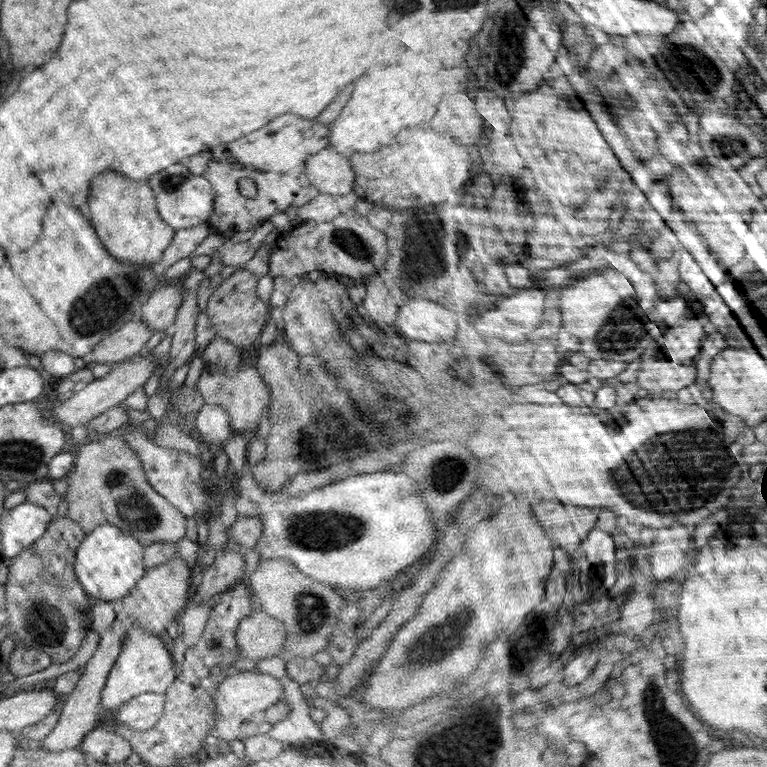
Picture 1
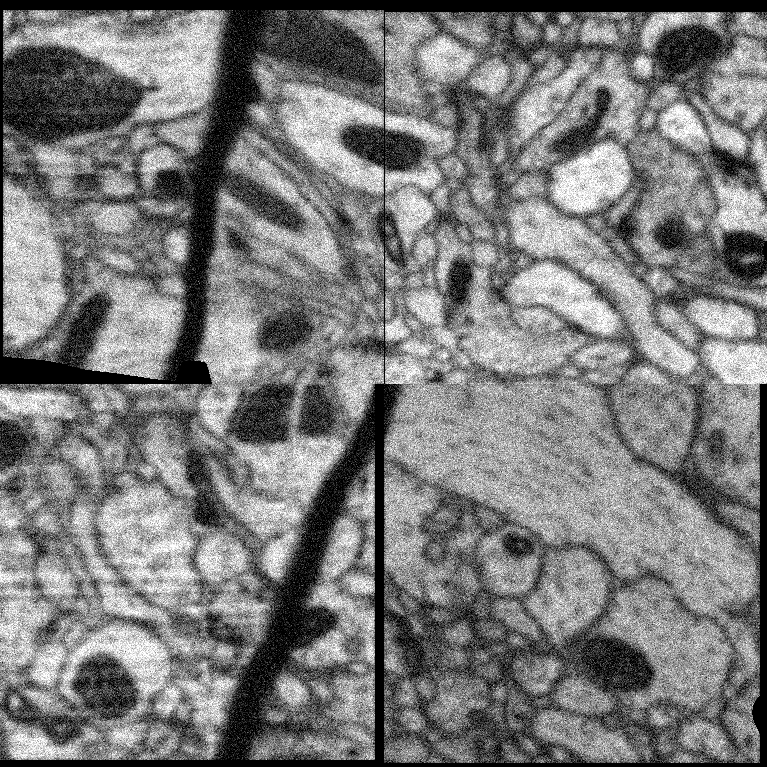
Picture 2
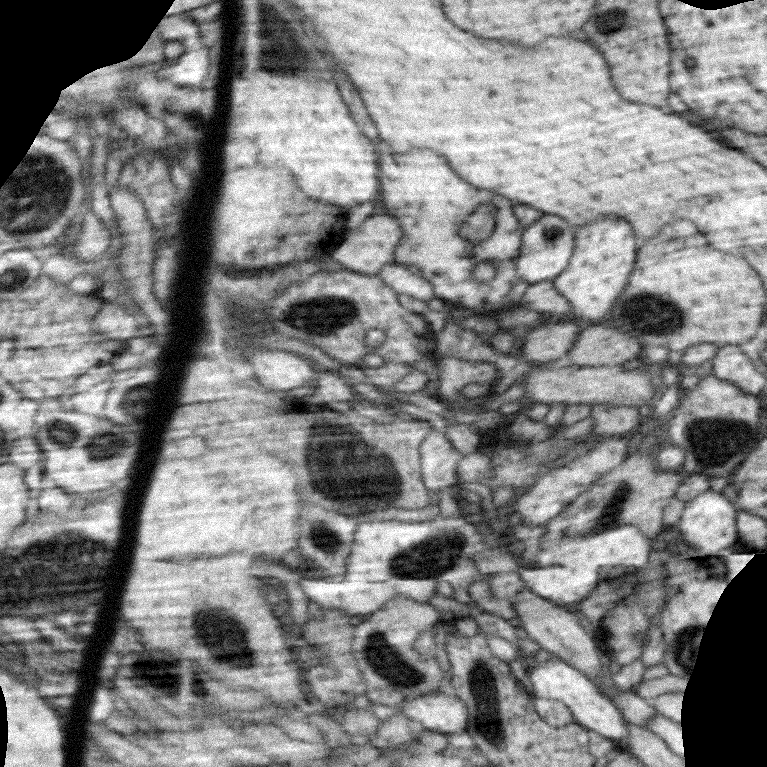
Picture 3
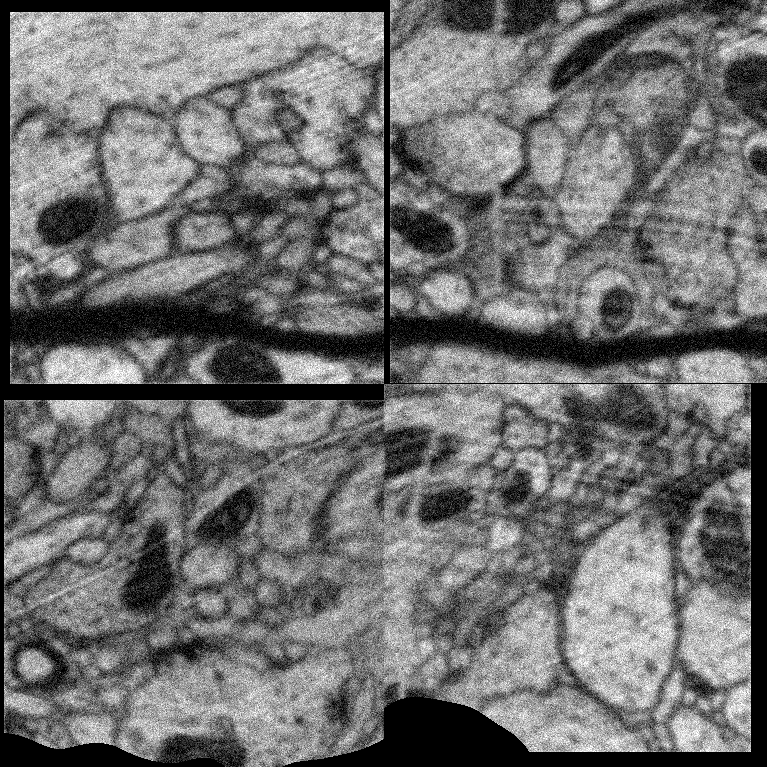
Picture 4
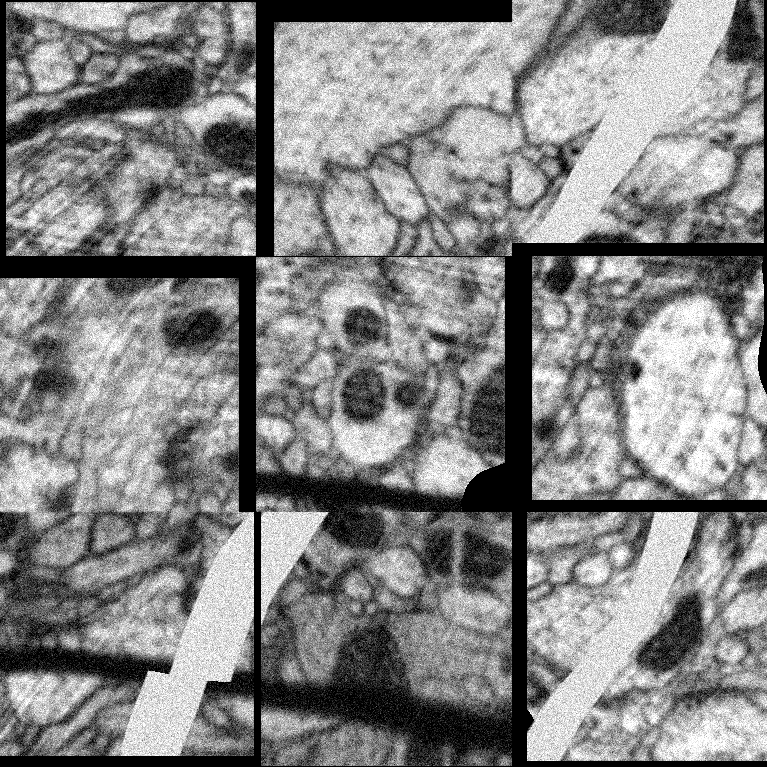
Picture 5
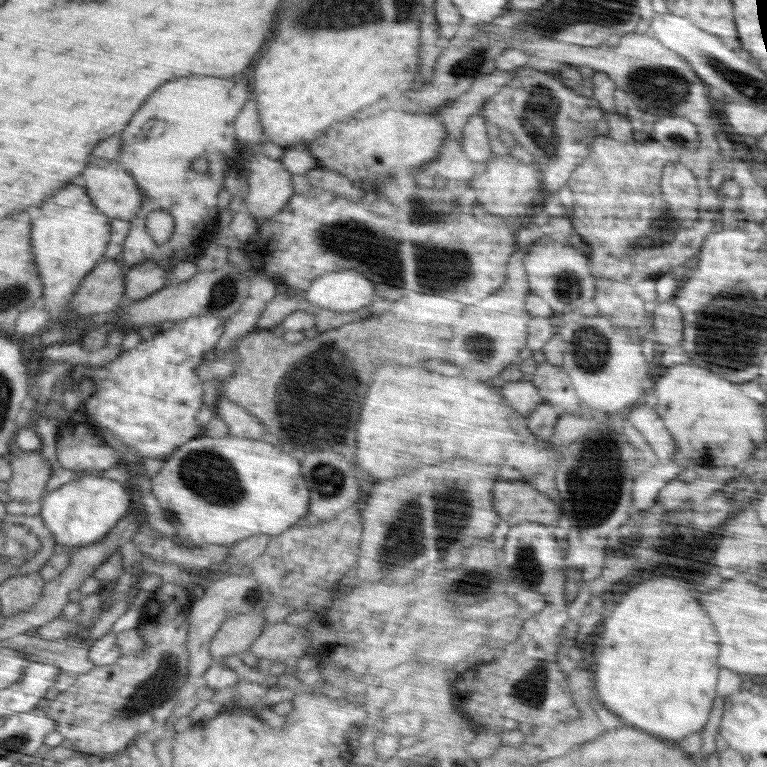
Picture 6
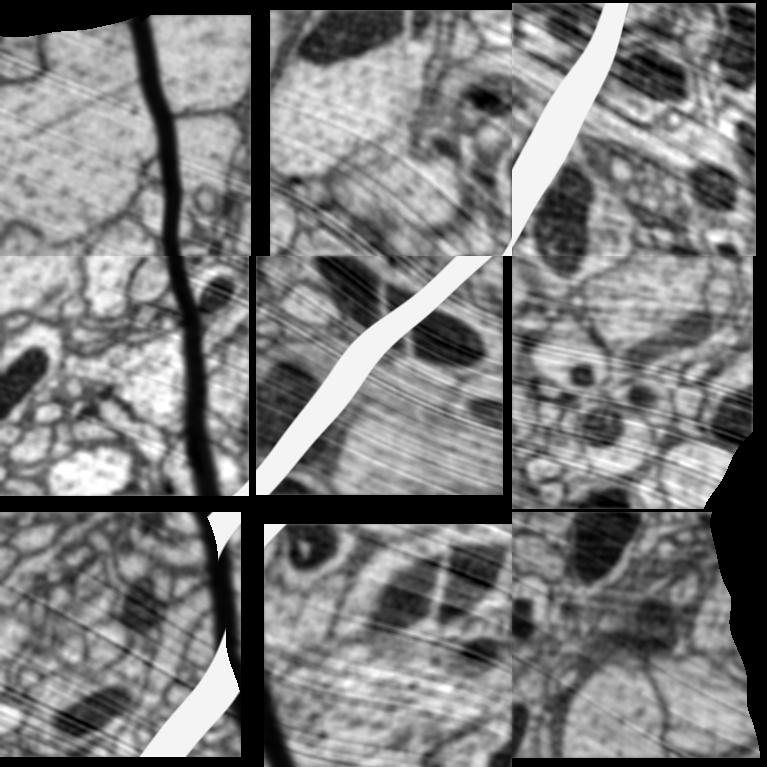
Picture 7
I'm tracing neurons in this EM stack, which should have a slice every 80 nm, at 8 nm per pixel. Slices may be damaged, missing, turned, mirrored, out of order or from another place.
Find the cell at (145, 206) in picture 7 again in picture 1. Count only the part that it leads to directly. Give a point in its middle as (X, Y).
(186, 201)

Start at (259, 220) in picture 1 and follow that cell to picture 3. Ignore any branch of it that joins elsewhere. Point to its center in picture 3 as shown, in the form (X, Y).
(424, 194)

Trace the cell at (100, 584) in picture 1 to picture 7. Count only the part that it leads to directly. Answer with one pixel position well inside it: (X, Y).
(90, 474)

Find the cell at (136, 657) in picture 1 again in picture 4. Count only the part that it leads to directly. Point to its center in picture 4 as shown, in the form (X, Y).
(22, 555)

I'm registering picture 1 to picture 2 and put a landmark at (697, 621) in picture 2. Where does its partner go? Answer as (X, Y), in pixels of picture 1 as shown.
(16, 268)

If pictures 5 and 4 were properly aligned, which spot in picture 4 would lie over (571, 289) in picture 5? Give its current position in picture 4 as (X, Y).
(526, 507)

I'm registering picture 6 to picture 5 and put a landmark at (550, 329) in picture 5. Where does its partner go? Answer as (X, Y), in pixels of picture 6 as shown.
(524, 617)

